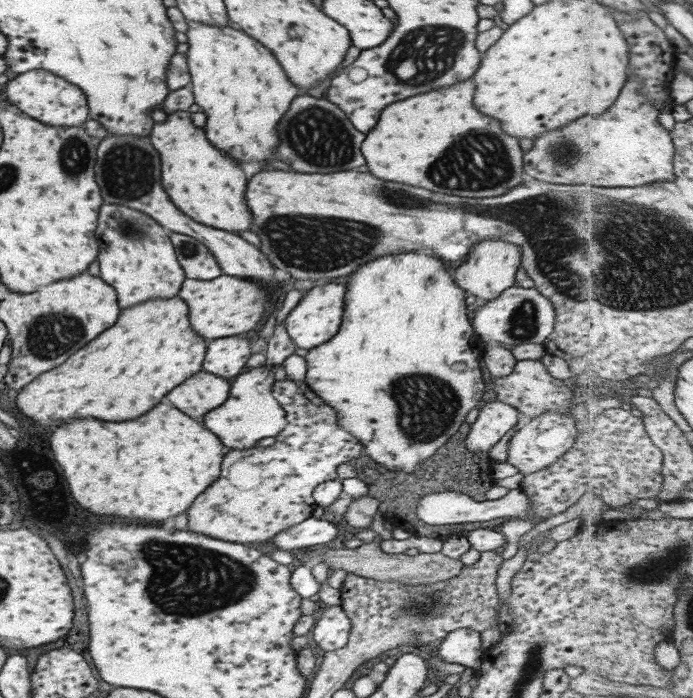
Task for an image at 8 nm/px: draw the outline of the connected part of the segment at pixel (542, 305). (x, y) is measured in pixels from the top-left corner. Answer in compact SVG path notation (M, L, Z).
M509 286L497 298L487 300L483 306L474 312L471 327L484 346L499 344L507 350L522 344L540 344L553 333L555 311L551 301L541 296L534 288Z

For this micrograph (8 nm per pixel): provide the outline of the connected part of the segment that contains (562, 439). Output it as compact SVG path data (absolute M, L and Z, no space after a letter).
M545 412L540 414L515 431L507 443L506 463L514 466L518 472L527 476L533 472L543 470L556 462L557 458L567 451L578 435L578 426L572 416L557 414L557 412Z

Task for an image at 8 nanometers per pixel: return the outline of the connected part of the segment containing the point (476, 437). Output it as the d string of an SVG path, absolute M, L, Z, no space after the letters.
M497 400L489 401L478 410L478 415L469 425L464 446L469 453L487 452L503 438L517 422L517 410Z

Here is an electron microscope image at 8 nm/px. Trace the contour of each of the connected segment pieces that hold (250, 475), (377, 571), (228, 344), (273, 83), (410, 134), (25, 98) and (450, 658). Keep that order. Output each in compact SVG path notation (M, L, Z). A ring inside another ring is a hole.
M286 377L283 380L275 380L271 386L271 394L284 410L286 420L286 425L274 436L275 444L267 448L231 450L225 454L219 478L213 482L213 486L209 486L209 490L197 496L193 506L189 506L187 510L185 529L189 532L248 546L268 544L272 536L280 530L288 529L309 518L316 507L312 500L313 488L323 481L338 478L335 472L337 466L343 462L352 462L361 455L363 446L357 438L337 424L335 410L327 406L305 382L293 382Z
M371 541L369 544L363 543L363 546L356 548L326 549L321 548L324 558L321 563L325 563L329 572L335 569L341 569L346 574L355 574L362 578L375 579L379 582L394 582L407 586L430 586L435 582L443 582L449 578L457 577L462 568L462 562L457 559L447 558L440 552L436 553L417 553L414 556L408 556L404 553L387 554L379 549L379 542Z
M245 336L216 338L207 346L201 370L213 376L232 378L241 372L250 354L250 342Z
M187 21L184 32L187 37L188 48L185 54L187 70L189 70L189 88L193 93L194 103L203 110L207 116L207 122L203 126L205 138L209 138L211 146L217 146L223 154L229 154L237 164L257 164L259 170L273 170L273 166L267 166L275 158L277 148L277 122L289 108L291 100L297 96L297 88L287 82L285 74L281 72L275 58L265 50L259 42L245 36L236 26L207 26L199 22Z
M465 80L385 106L377 126L361 142L360 151L368 172L387 182L465 198L481 196L481 184L489 196L505 194L519 185L525 177L518 140L503 136L499 122L479 114L471 106L471 96L473 84ZM463 170L471 178L463 178Z
M29 70L9 79L5 85L6 101L21 113L39 120L51 127L81 127L88 120L88 107L85 96L74 84L47 72L47 70Z
M457 629L449 632L436 648L436 658L447 664L461 664L477 672L481 664L481 640L479 632Z

